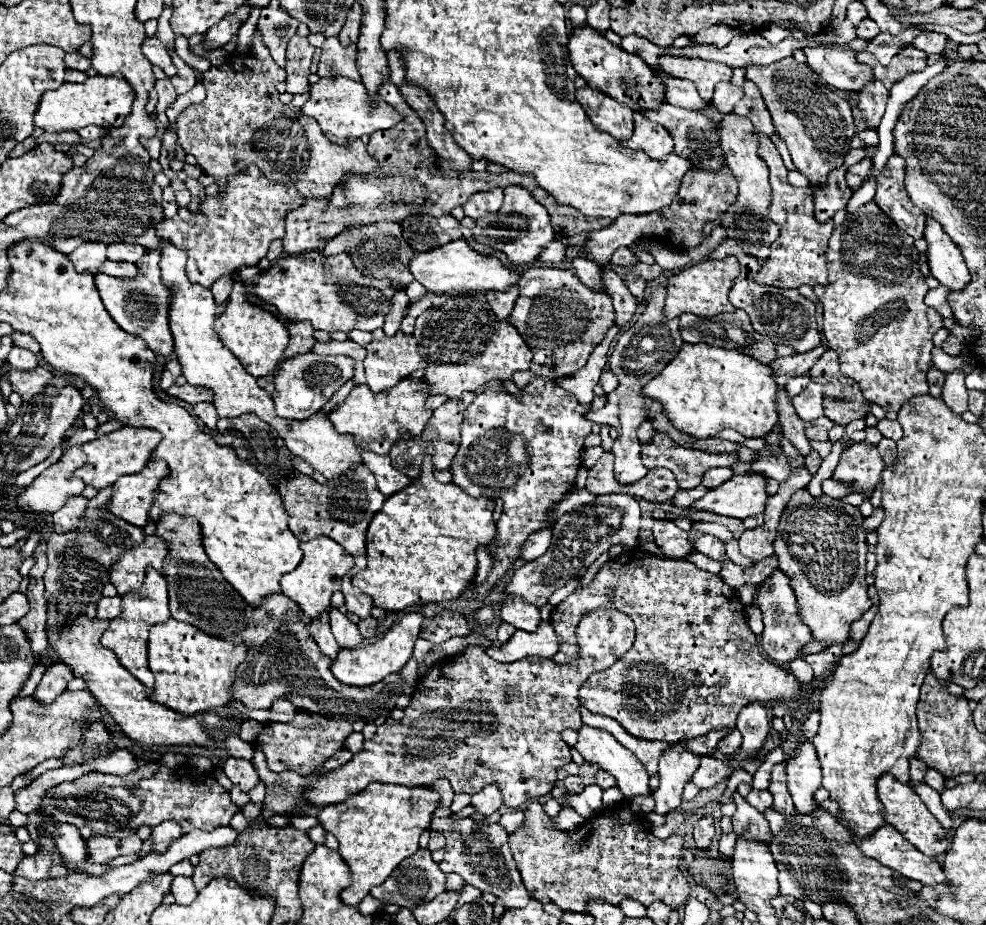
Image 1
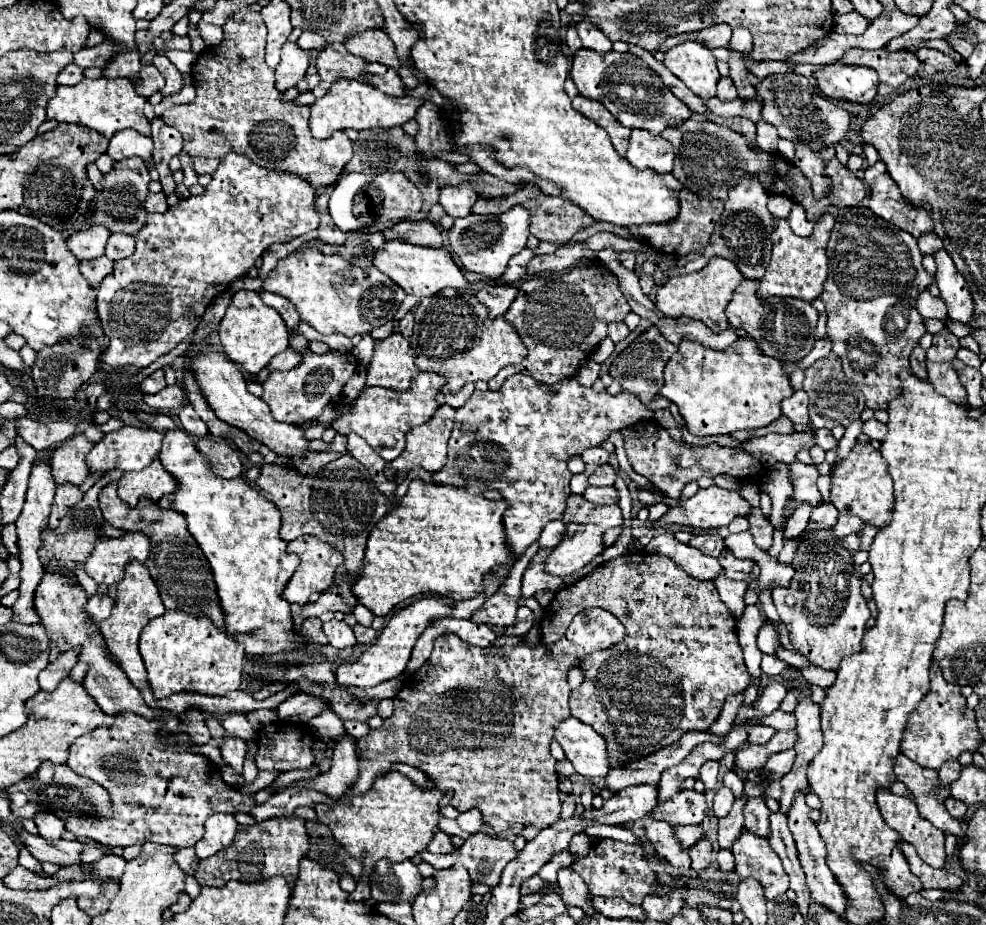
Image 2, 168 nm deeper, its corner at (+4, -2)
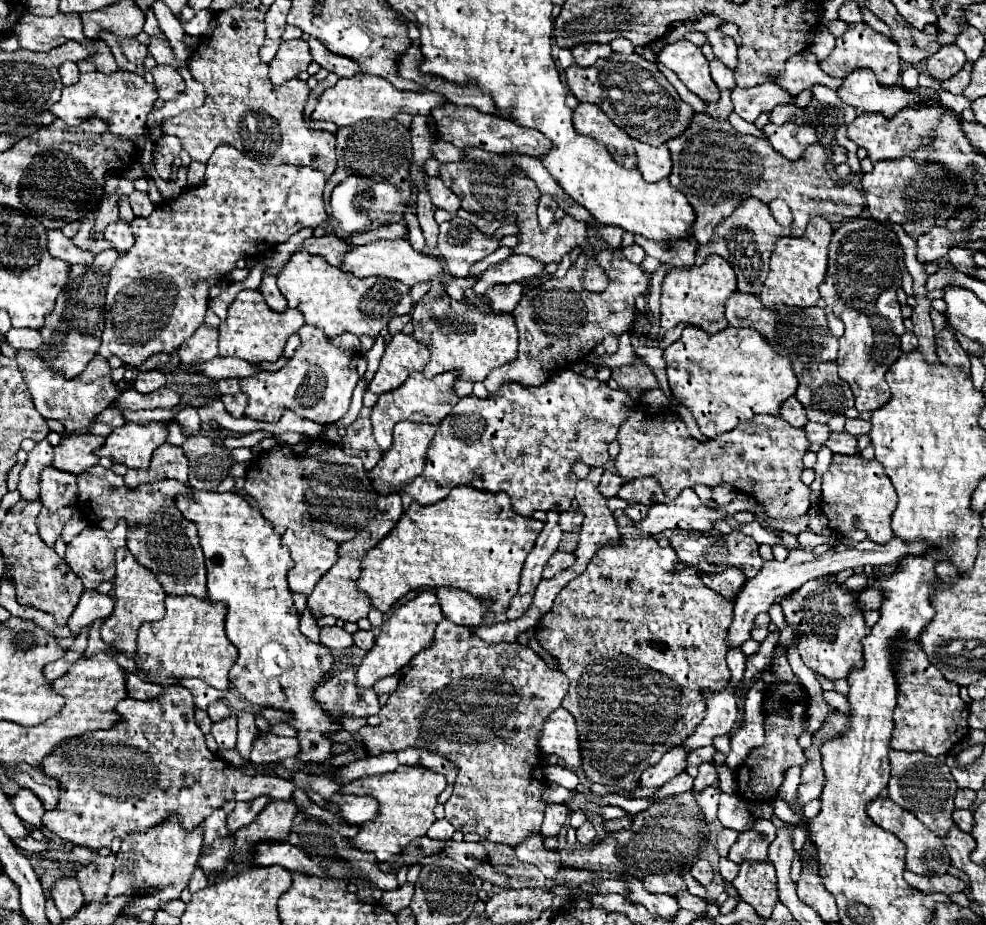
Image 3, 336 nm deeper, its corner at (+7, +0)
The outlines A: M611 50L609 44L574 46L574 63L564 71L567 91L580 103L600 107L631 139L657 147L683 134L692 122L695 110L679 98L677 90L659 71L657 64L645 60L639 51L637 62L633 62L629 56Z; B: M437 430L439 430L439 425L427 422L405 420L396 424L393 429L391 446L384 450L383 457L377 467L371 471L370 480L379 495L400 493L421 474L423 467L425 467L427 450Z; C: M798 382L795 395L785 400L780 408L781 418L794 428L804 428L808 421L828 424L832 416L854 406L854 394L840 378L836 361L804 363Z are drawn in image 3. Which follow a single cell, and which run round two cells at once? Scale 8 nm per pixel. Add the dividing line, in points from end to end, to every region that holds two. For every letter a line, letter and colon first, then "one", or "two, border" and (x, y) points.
A: two, border (612, 54), (586, 67), (574, 63)
B: one
C: two, border (793, 395), (804, 409), (808, 420)

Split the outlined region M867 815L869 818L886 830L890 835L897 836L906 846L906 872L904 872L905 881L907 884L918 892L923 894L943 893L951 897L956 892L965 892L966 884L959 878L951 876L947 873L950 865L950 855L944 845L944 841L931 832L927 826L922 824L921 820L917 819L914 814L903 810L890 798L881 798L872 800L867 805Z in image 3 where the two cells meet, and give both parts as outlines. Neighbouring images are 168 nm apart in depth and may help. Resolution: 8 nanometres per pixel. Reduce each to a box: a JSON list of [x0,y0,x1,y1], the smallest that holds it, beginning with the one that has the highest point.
[[867,798,950,877],[904,871,966,897]]

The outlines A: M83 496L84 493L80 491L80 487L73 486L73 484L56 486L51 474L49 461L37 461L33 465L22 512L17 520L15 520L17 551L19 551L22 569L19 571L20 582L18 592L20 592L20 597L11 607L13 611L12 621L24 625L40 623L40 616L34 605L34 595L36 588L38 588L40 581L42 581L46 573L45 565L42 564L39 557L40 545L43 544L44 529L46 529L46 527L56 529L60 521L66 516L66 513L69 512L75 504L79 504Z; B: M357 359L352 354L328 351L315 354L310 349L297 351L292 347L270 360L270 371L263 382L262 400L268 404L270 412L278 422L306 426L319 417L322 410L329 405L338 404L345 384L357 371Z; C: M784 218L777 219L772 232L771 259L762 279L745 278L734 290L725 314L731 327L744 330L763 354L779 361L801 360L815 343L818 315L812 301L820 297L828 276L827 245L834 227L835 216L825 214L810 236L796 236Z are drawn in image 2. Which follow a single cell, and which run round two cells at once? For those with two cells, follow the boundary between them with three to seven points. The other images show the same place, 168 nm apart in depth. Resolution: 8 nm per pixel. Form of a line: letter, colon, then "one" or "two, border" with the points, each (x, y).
A: two, border (57, 486), (54, 490), (54, 497), (48, 516), (48, 526)
B: two, border (304, 351), (302, 359), (296, 365), (286, 370), (275, 369), (270, 371)
C: two, border (757, 281), (756, 293), (762, 297), (772, 295), (790, 296), (804, 299), (811, 303)

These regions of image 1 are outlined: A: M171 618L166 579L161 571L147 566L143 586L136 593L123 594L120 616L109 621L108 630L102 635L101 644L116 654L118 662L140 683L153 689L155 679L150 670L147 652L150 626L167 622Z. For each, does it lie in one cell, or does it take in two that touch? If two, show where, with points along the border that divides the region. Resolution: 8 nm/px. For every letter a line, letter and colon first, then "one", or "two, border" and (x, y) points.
A: one

